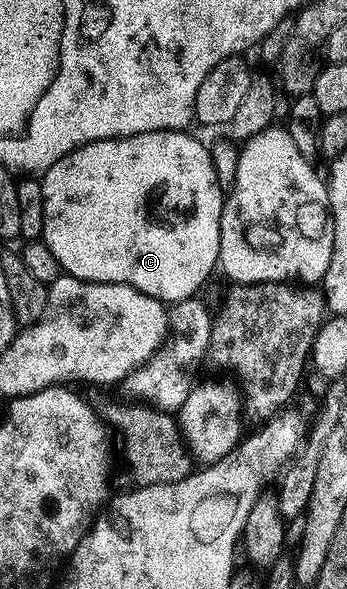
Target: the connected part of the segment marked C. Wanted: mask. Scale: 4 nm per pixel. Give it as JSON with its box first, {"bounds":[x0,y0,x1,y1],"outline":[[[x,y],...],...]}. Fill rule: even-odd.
{"bounds":[40,130,224,304],"outline":[[[157,130],[140,132],[127,138],[105,138],[99,142],[89,142],[68,152],[52,168],[48,168],[40,178],[44,192],[44,232],[41,241],[52,248],[52,256],[62,265],[65,273],[85,282],[119,282],[128,284],[150,298],[156,298],[163,304],[173,304],[185,298],[195,297],[198,289],[210,278],[210,273],[219,265],[218,249],[220,248],[220,224],[224,191],[217,182],[217,172],[213,164],[207,143],[197,142],[190,132],[180,130]]]}

